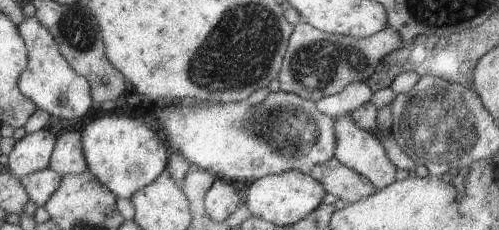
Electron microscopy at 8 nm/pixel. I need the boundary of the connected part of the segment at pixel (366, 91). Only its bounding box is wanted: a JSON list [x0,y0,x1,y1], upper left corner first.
[315,82,372,118]

